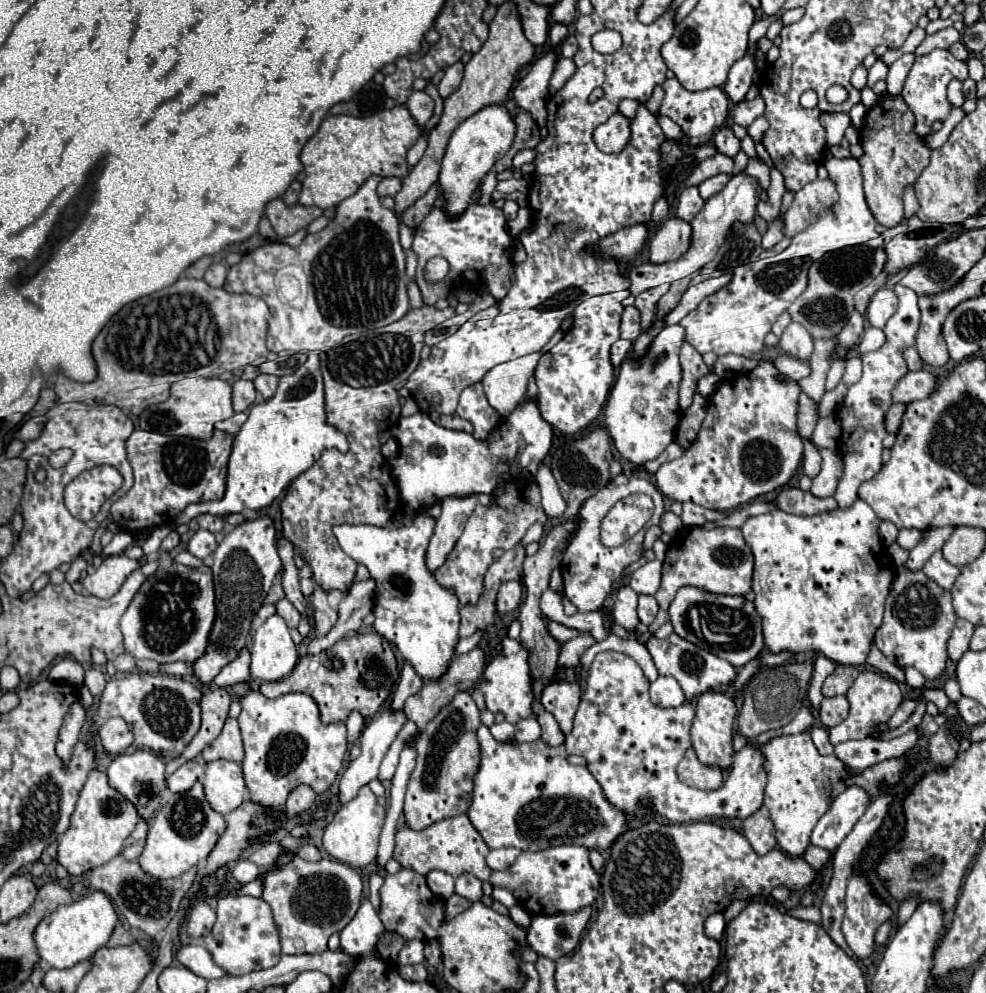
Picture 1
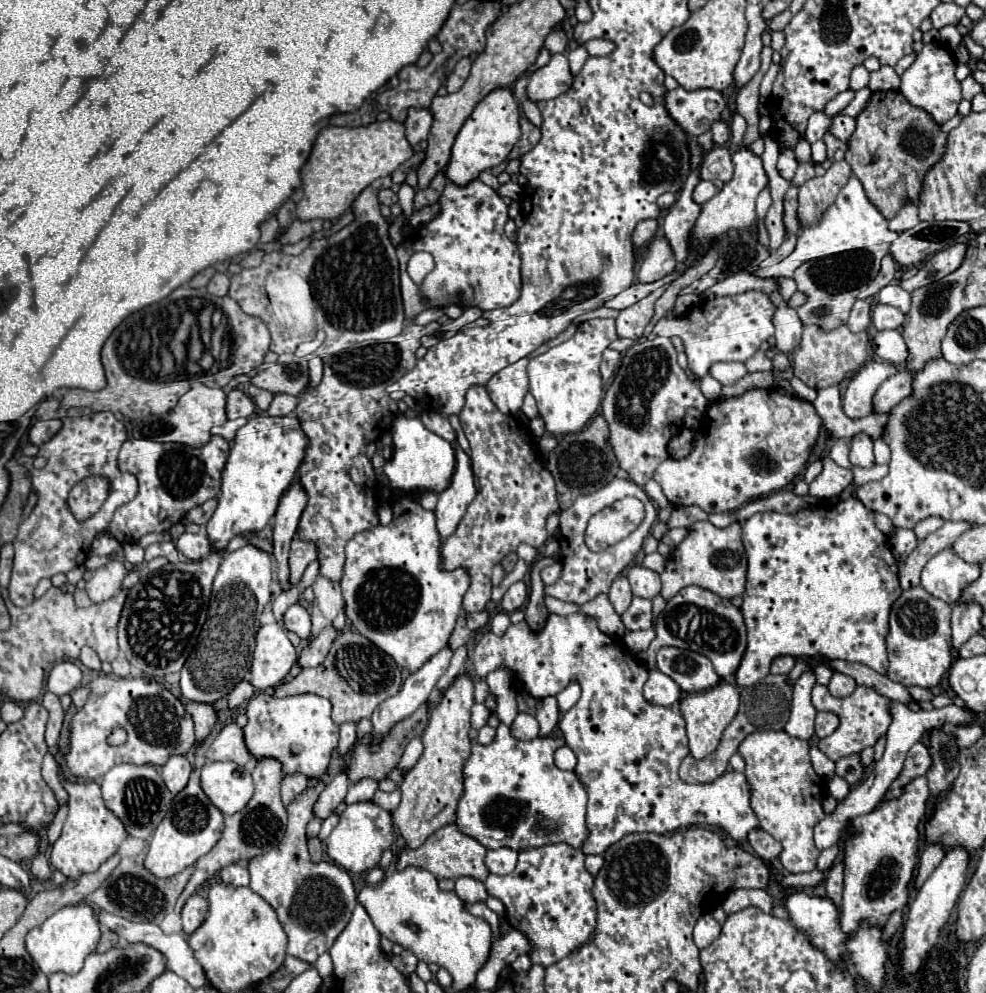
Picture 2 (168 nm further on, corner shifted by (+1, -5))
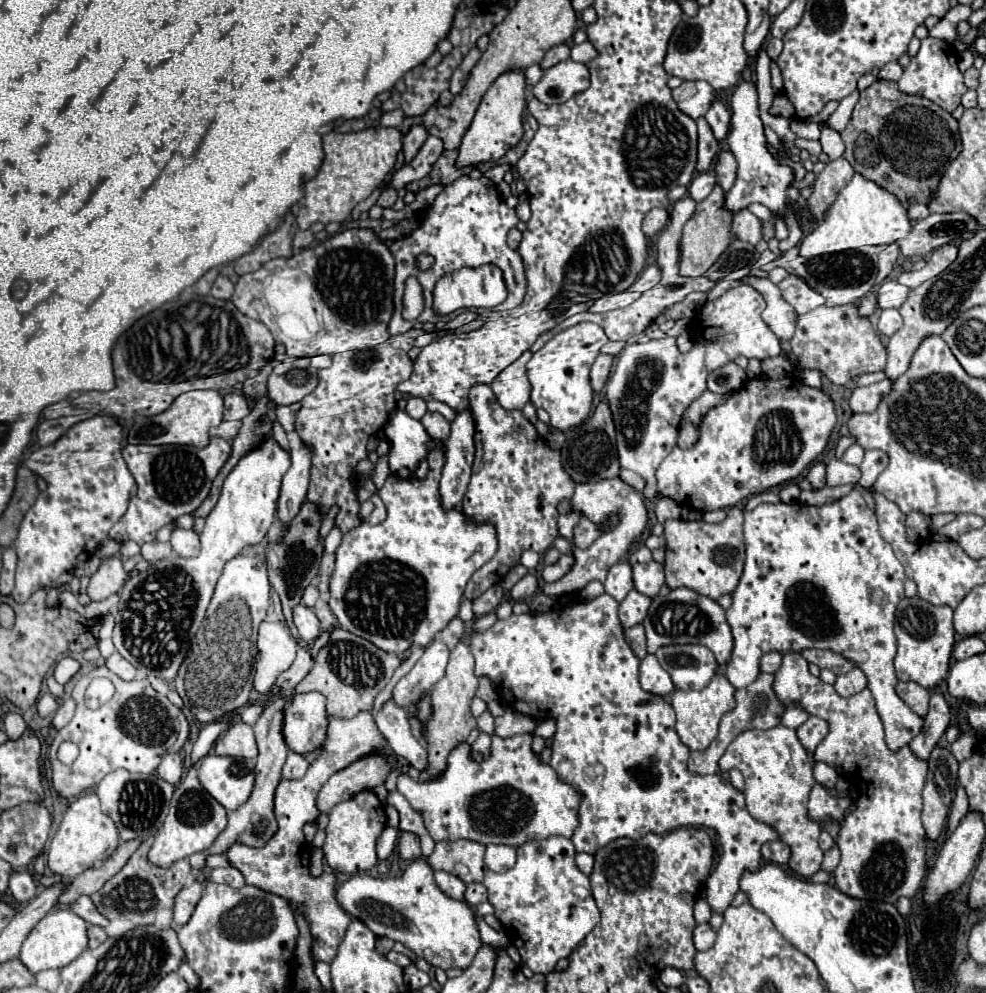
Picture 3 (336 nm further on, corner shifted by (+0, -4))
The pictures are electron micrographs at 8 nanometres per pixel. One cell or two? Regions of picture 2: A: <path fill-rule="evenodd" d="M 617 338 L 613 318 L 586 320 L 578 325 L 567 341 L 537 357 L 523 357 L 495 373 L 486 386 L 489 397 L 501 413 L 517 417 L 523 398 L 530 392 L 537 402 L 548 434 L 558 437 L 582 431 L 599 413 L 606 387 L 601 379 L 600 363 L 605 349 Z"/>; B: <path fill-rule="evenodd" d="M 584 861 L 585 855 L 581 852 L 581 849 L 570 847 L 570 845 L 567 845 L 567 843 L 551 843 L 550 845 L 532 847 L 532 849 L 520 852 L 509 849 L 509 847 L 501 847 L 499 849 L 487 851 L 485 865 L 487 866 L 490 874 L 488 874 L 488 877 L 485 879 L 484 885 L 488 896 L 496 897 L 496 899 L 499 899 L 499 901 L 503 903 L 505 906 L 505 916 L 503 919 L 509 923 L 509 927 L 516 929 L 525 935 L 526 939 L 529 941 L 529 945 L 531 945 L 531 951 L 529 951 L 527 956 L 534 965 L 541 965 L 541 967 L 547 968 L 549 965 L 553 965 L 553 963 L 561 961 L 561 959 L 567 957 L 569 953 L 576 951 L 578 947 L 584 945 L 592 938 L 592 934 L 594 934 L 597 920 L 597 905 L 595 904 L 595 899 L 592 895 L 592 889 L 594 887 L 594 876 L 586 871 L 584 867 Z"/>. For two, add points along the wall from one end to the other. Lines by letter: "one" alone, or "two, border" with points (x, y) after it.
A: two, border (529, 357), (526, 365), (529, 391)
B: two, border (518, 852), (516, 864), (508, 873), (490, 873)

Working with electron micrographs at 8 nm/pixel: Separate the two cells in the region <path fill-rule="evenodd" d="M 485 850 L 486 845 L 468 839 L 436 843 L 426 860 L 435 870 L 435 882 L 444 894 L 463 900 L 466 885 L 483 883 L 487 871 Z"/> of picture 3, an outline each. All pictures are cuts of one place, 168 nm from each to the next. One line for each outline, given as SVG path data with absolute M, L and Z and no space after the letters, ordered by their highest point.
M461 839L453 842L437 842L433 852L430 856L426 857L427 863L431 866L432 870L449 872L458 876L465 884L471 882L483 883L485 872L487 871L485 858L486 845L473 842L473 840Z
M435 871L434 879L444 894L447 894L450 898L463 900L467 884L458 876L449 874L449 872Z

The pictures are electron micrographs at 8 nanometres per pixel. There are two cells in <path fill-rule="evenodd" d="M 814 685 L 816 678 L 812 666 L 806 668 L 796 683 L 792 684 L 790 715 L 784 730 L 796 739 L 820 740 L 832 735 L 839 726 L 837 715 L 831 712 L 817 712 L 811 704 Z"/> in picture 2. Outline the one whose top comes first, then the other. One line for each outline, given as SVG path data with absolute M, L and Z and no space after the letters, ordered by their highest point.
M812 666L806 668L796 683L792 684L790 715L784 730L789 736L796 737L796 739L808 741L814 739L815 716L818 713L811 704L814 685L816 685L816 678Z
M818 712L815 716L814 739L820 740L829 737L839 726L837 715L831 712Z

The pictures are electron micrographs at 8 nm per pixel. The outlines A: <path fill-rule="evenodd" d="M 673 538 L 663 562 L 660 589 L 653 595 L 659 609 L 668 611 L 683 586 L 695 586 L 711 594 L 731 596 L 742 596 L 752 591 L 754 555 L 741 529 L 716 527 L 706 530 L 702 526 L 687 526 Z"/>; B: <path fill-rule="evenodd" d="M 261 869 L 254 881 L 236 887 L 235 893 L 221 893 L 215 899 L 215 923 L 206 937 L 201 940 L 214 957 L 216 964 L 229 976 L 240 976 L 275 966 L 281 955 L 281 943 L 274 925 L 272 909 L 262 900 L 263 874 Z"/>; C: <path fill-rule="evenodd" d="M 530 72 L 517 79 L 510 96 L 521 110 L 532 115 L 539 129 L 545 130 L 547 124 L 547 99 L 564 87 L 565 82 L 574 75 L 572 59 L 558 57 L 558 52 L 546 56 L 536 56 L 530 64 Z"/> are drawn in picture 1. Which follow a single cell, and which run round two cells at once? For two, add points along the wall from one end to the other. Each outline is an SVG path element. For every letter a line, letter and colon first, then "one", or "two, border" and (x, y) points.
A: one
B: two, border (235, 894), (245, 894), (260, 898)
C: two, border (558, 57), (548, 81), (547, 90), (550, 95)

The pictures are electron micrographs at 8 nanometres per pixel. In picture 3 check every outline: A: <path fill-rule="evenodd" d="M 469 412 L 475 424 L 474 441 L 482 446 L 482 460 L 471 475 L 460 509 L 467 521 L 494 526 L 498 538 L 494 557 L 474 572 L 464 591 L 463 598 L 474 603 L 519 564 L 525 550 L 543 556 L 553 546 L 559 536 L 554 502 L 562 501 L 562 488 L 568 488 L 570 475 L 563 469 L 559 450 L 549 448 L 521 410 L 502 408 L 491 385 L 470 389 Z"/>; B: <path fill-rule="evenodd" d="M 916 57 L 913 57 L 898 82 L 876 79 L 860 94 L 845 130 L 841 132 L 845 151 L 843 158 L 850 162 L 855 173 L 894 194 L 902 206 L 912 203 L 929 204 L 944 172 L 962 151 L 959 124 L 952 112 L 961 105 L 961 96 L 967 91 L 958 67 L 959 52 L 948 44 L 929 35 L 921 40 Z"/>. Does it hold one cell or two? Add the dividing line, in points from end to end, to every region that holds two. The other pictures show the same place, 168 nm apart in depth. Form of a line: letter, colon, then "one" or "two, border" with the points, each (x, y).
A: one
B: two, border (897, 82), (898, 88), (901, 91), (922, 95), (951, 113)

